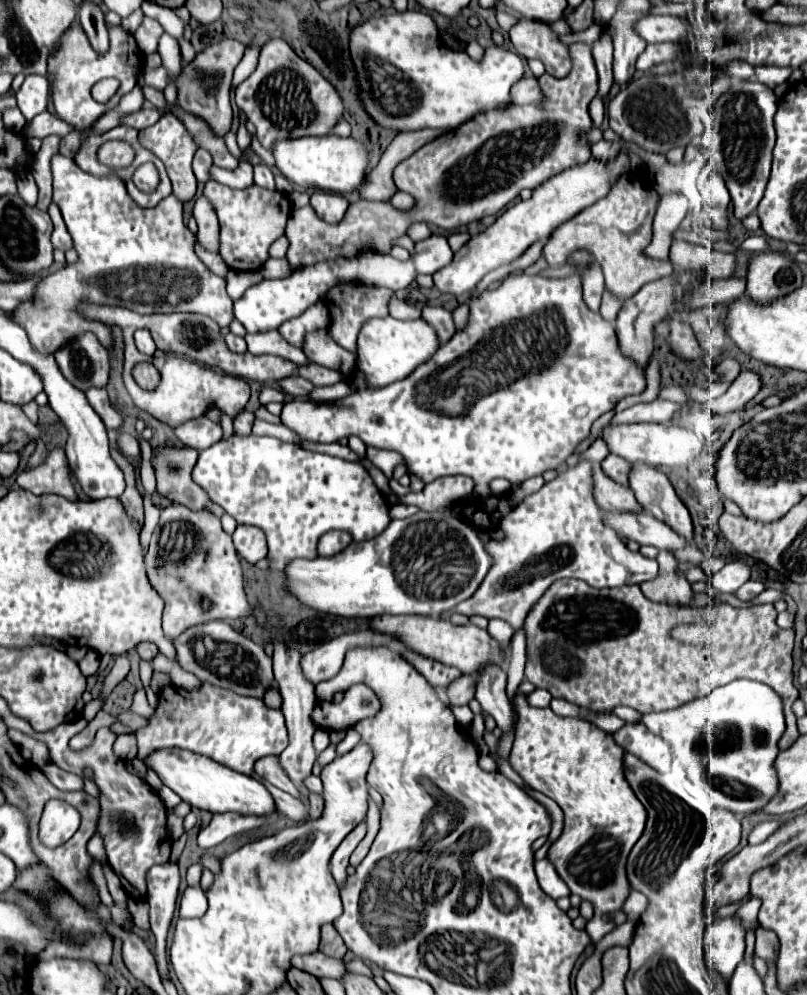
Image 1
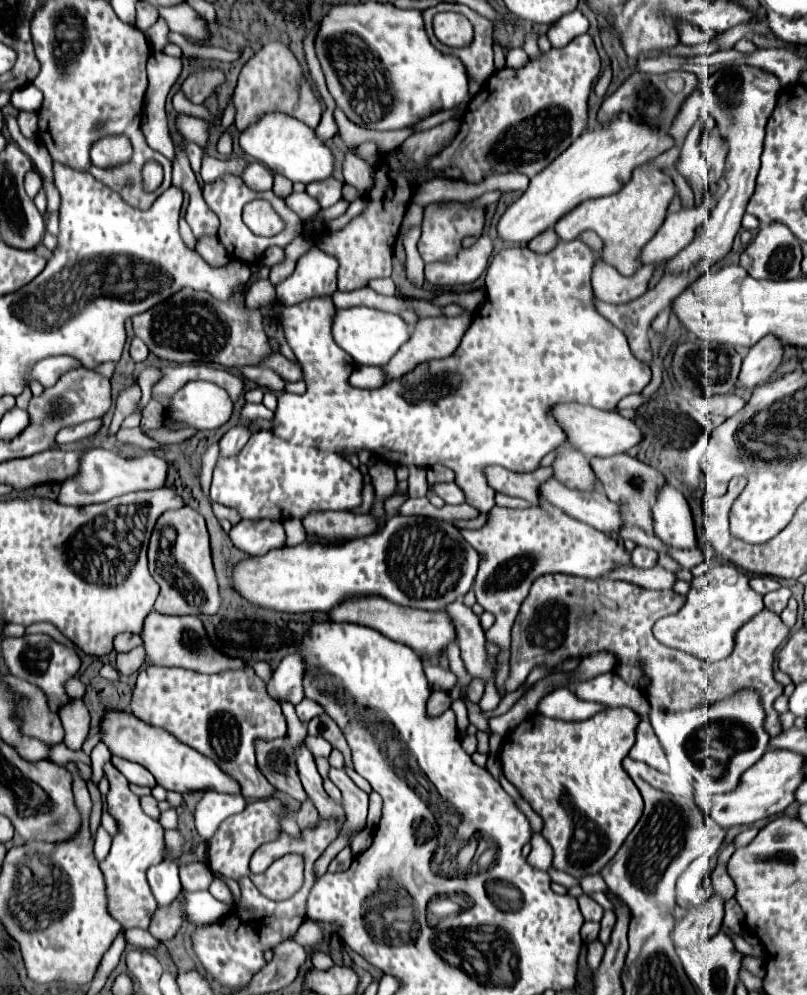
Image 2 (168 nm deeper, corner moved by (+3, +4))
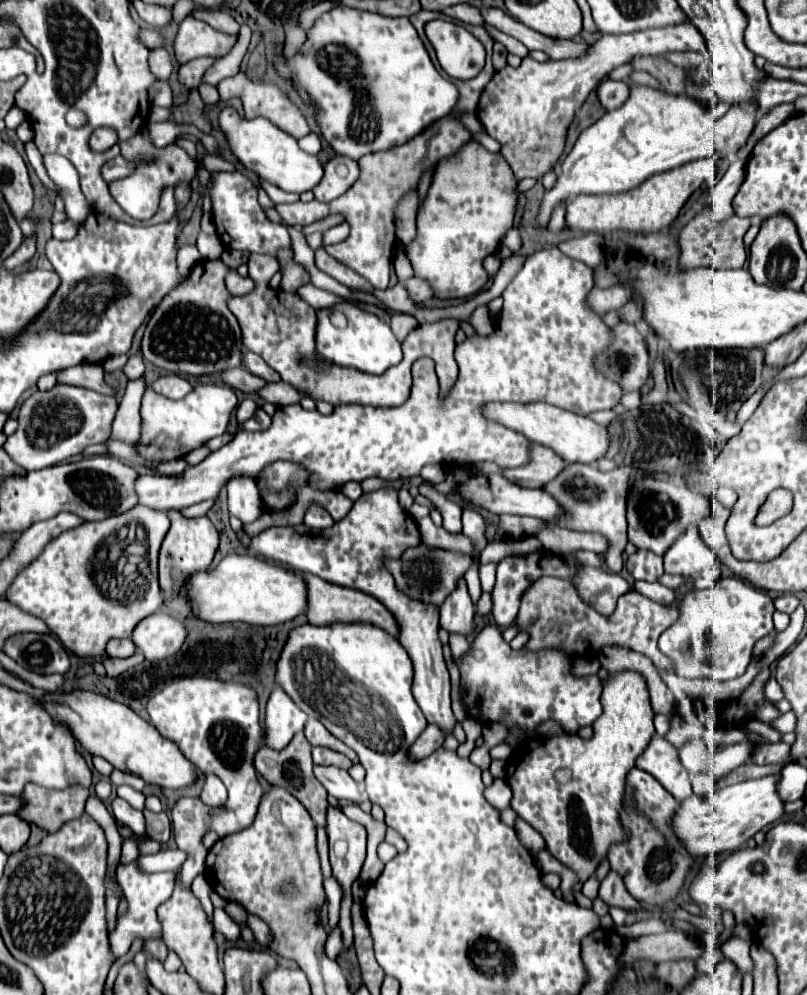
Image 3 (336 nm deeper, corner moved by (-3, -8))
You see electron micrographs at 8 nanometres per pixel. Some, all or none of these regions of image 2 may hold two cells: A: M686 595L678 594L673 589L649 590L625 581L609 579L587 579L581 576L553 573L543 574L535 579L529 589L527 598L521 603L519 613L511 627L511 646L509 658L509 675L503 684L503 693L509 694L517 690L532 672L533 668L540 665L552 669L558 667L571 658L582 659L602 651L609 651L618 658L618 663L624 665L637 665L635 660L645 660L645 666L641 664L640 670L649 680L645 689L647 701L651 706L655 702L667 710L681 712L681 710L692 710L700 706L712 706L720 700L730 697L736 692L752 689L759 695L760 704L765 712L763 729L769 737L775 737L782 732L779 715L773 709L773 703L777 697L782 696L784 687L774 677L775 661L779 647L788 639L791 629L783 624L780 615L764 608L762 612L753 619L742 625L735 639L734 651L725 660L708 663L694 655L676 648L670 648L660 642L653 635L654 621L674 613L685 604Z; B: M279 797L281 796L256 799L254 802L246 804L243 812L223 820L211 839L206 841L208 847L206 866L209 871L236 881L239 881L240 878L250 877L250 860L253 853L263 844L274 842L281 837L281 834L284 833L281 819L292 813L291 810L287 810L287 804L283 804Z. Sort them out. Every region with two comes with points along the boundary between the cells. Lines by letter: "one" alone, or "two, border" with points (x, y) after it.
A: one
B: one

